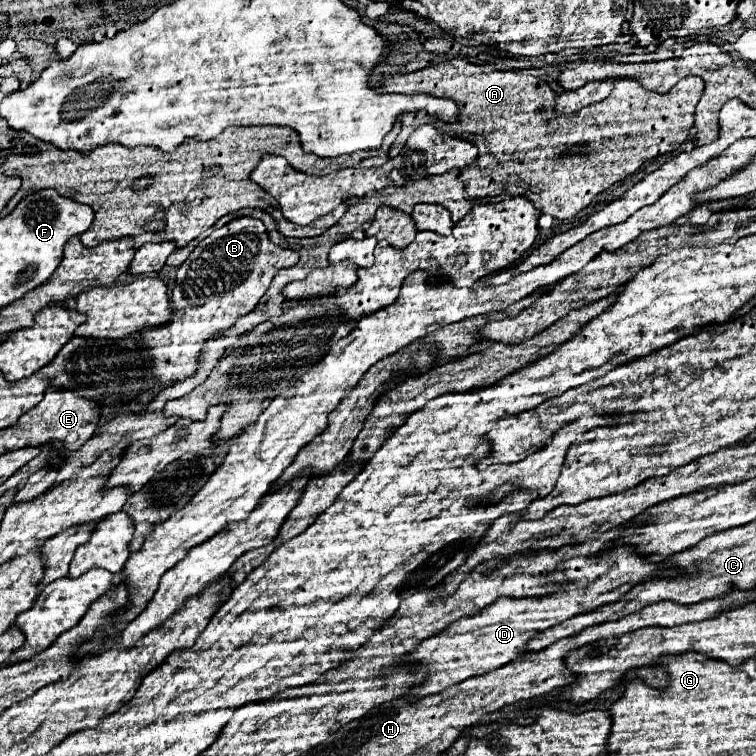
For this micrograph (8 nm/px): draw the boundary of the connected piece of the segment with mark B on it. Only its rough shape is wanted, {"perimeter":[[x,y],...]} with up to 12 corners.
{"perimeter":[[235,218],[177,268],[179,318],[143,332],[155,382],[253,312],[299,252]]}

